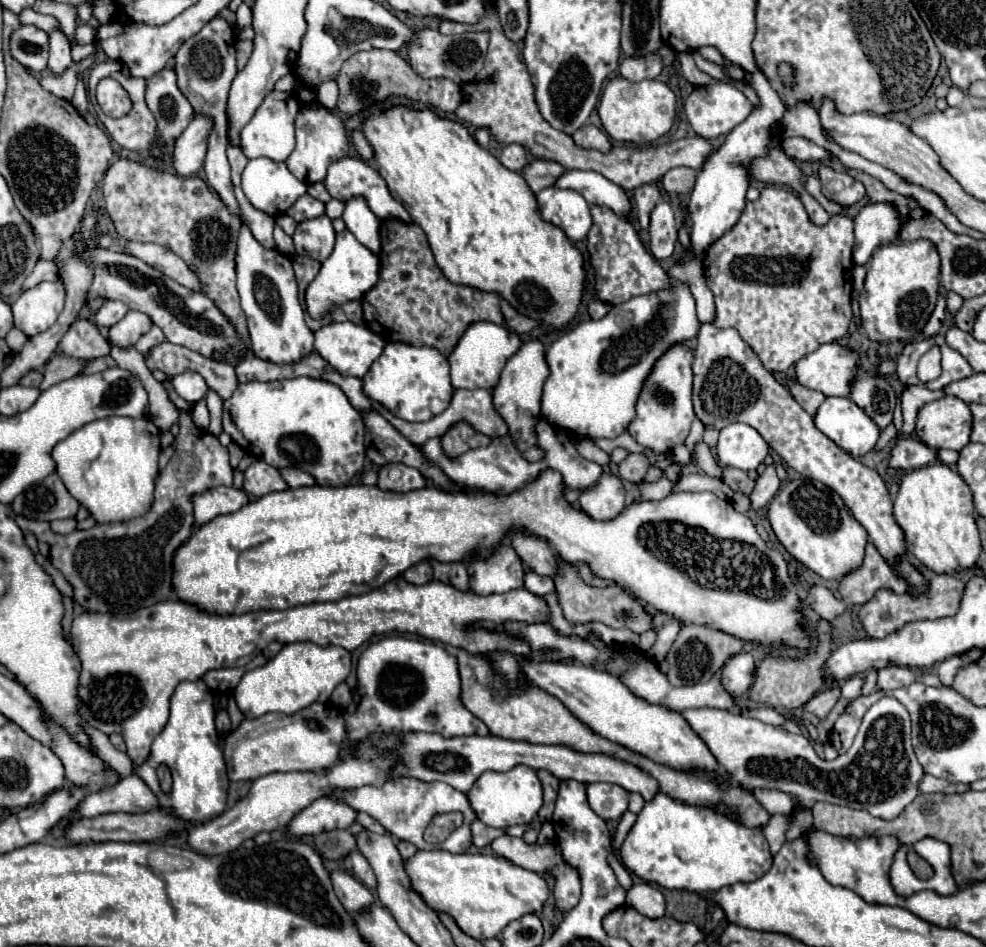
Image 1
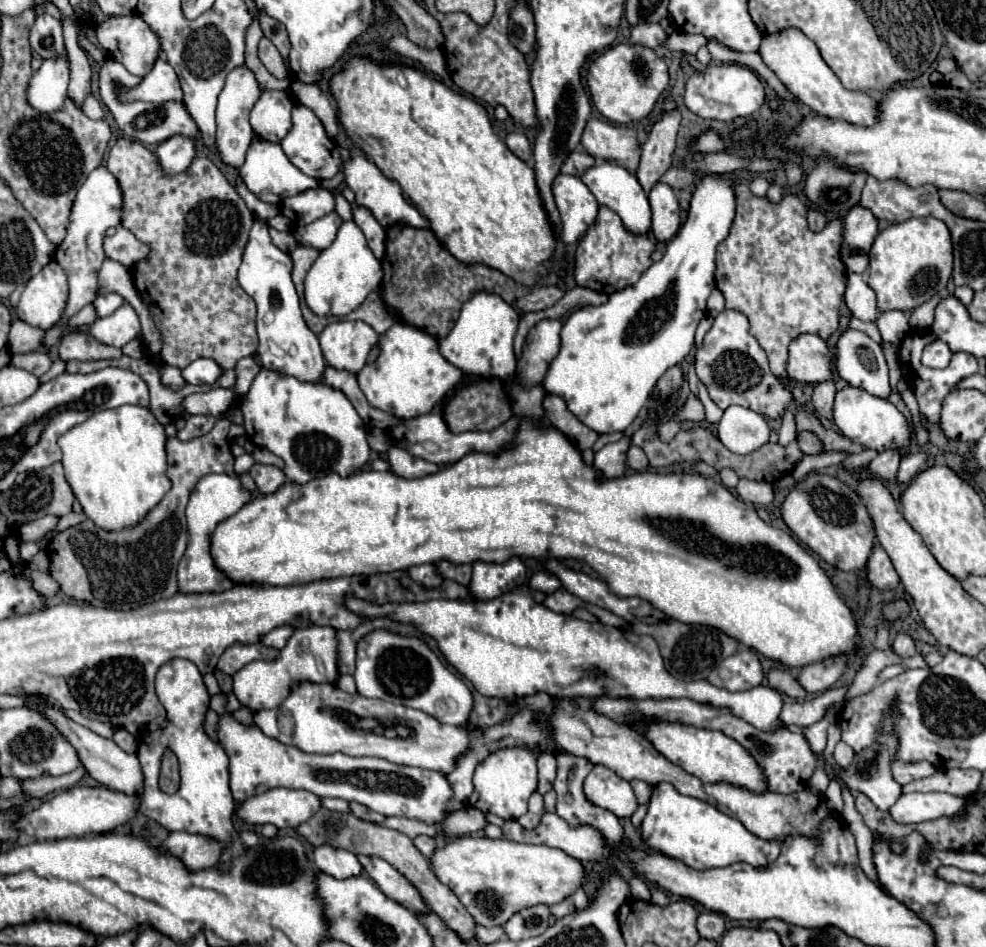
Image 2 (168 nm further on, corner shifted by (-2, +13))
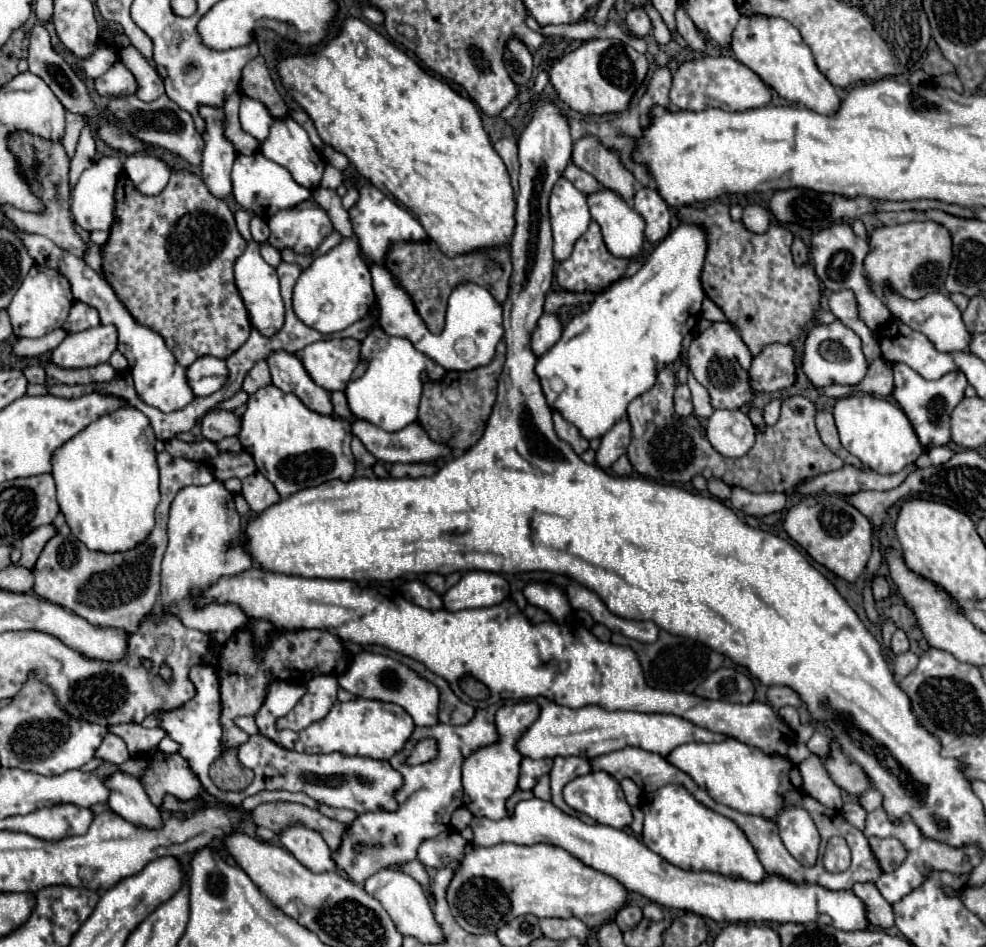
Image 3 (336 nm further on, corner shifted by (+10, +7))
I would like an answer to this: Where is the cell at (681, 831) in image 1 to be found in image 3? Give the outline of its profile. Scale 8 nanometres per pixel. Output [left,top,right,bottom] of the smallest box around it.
[642,785,766,883]

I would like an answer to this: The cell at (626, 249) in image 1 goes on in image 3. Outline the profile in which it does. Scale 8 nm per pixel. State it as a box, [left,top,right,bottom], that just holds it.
[556,221,630,293]

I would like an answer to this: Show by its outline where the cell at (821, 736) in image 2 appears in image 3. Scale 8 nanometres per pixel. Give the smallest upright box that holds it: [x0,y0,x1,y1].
[800,755,842,809]

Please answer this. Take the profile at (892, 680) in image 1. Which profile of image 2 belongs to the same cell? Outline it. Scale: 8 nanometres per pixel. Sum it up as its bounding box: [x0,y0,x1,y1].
[892,633,916,657]

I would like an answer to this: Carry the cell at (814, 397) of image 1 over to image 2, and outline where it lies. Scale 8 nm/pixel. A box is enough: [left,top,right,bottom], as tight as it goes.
[812,381,836,419]

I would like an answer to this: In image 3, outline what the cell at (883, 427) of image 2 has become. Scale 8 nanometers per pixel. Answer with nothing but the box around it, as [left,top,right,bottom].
[834,395,922,475]

